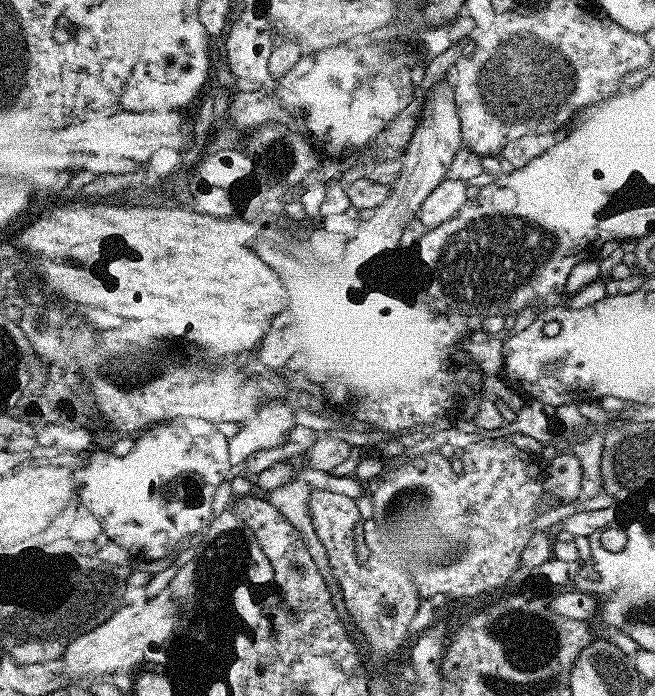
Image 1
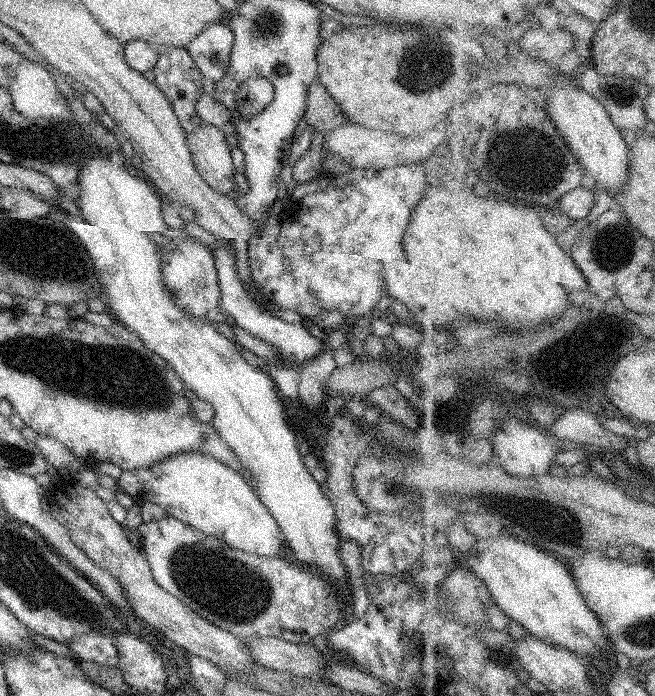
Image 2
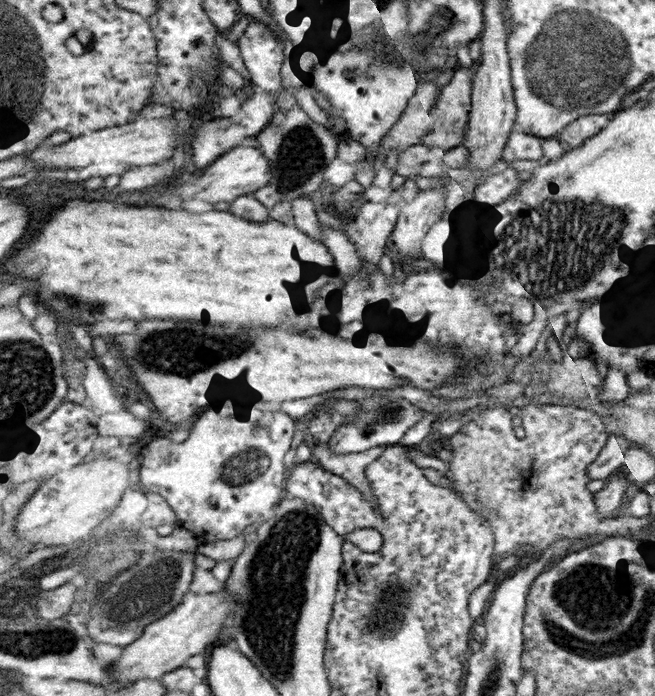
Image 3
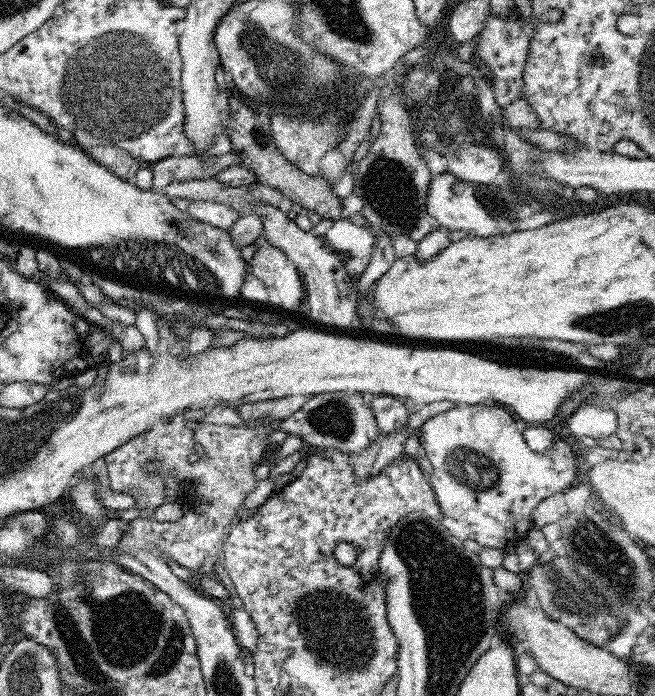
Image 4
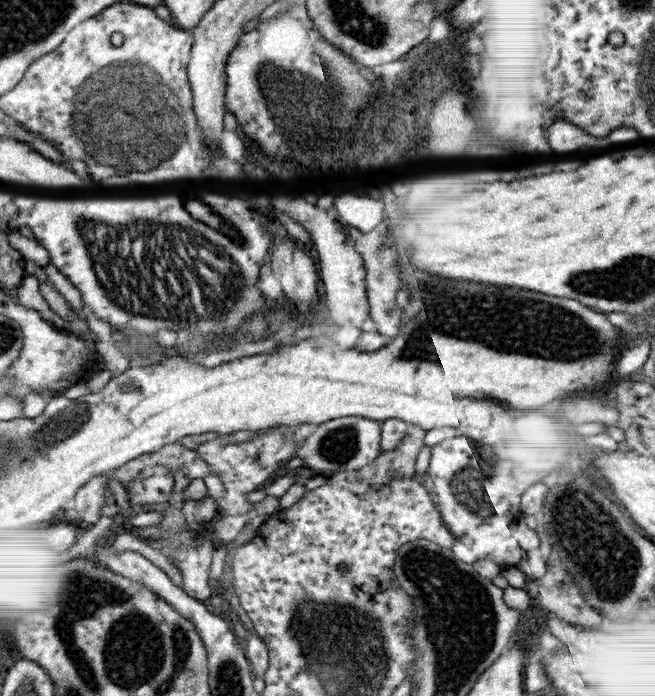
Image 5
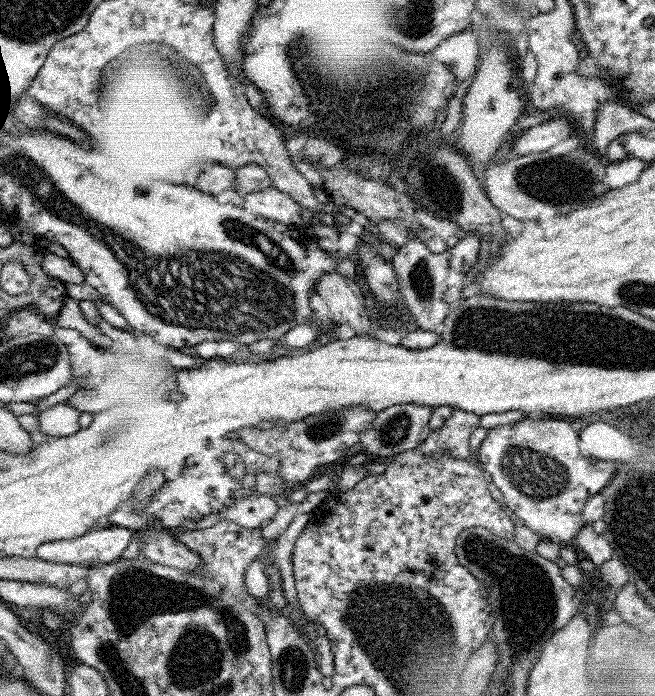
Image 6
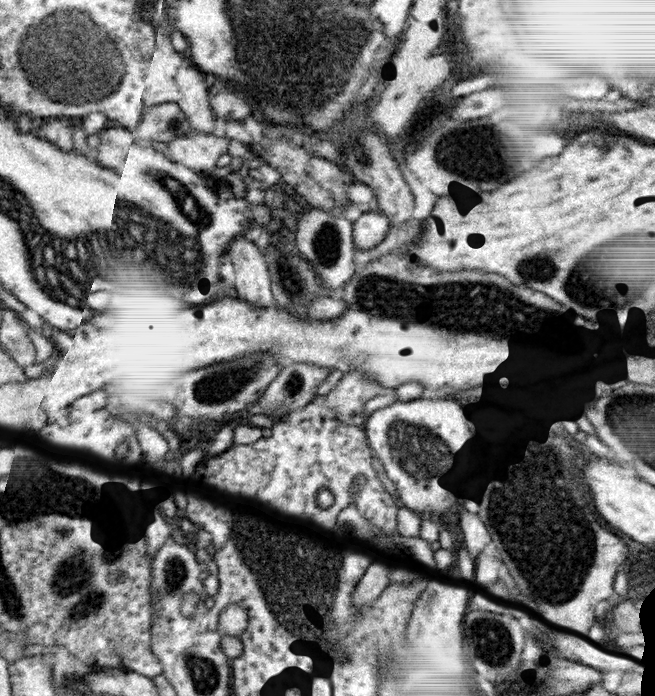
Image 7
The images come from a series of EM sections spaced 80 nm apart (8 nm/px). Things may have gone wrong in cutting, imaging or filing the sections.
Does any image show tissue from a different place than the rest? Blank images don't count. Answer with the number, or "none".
2

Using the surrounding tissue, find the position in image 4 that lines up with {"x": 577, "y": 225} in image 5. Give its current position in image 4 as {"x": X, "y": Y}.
{"x": 581, "y": 270}

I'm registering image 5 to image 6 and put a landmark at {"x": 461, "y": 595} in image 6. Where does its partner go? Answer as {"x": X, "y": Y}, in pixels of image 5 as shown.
{"x": 403, "y": 611}

